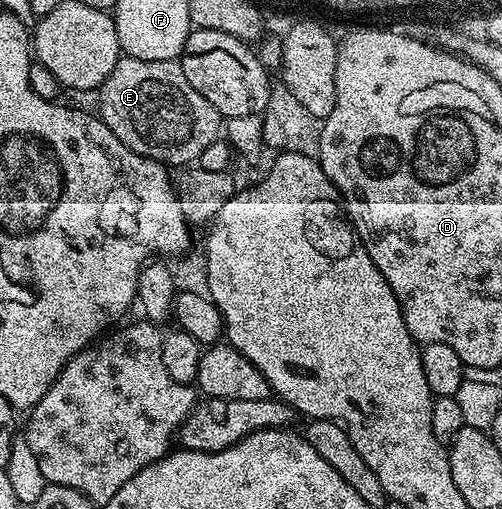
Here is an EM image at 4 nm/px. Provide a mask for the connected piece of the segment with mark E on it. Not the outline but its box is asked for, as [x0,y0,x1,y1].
[99,56,223,168]

